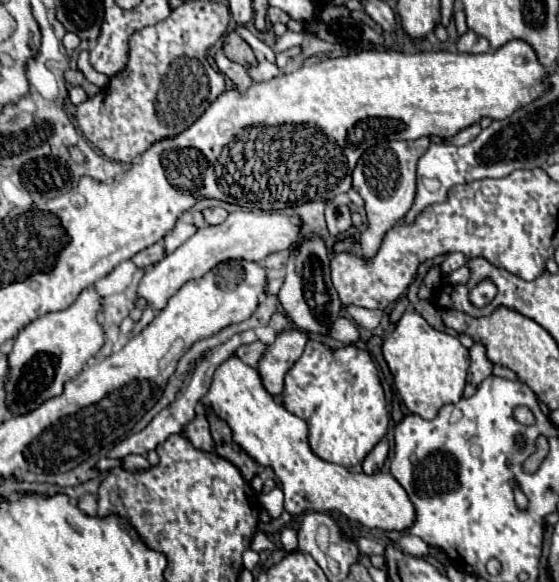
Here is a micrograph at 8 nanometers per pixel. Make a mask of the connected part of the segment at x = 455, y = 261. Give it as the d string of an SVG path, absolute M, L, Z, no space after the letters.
M448 253L446 259L444 259L444 263L440 265L440 271L442 271L444 275L448 275L448 273L456 271L458 267L462 267L464 263L466 263L466 257L464 257L462 253Z

